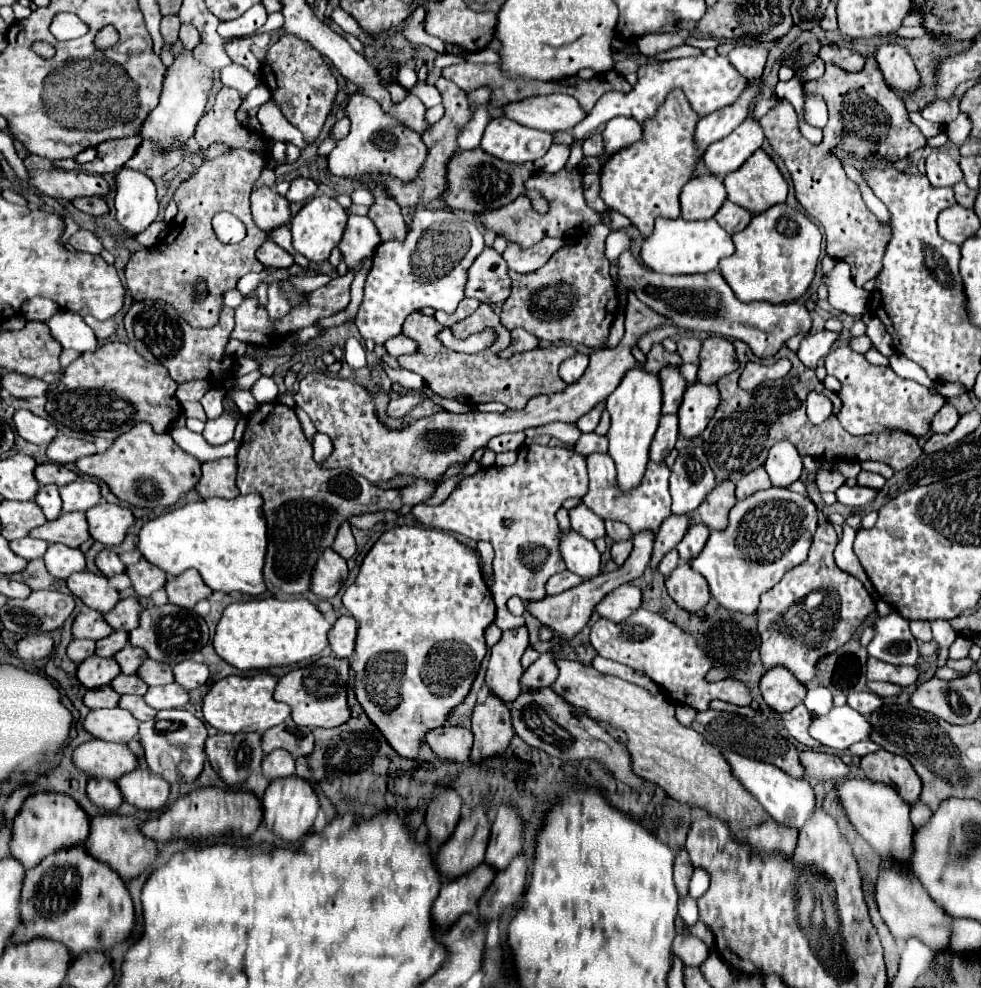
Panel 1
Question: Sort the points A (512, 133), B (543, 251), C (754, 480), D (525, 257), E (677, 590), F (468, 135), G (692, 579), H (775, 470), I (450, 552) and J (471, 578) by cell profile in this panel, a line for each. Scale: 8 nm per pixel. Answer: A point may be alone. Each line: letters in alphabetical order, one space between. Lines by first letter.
A
B D
C
E G
F
H
I J

